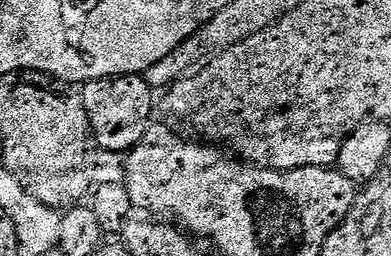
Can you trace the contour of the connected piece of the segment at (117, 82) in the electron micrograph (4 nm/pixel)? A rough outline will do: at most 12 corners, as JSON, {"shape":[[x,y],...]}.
{"shape":[[143,74],[83,84],[104,151],[145,142],[154,88]]}

